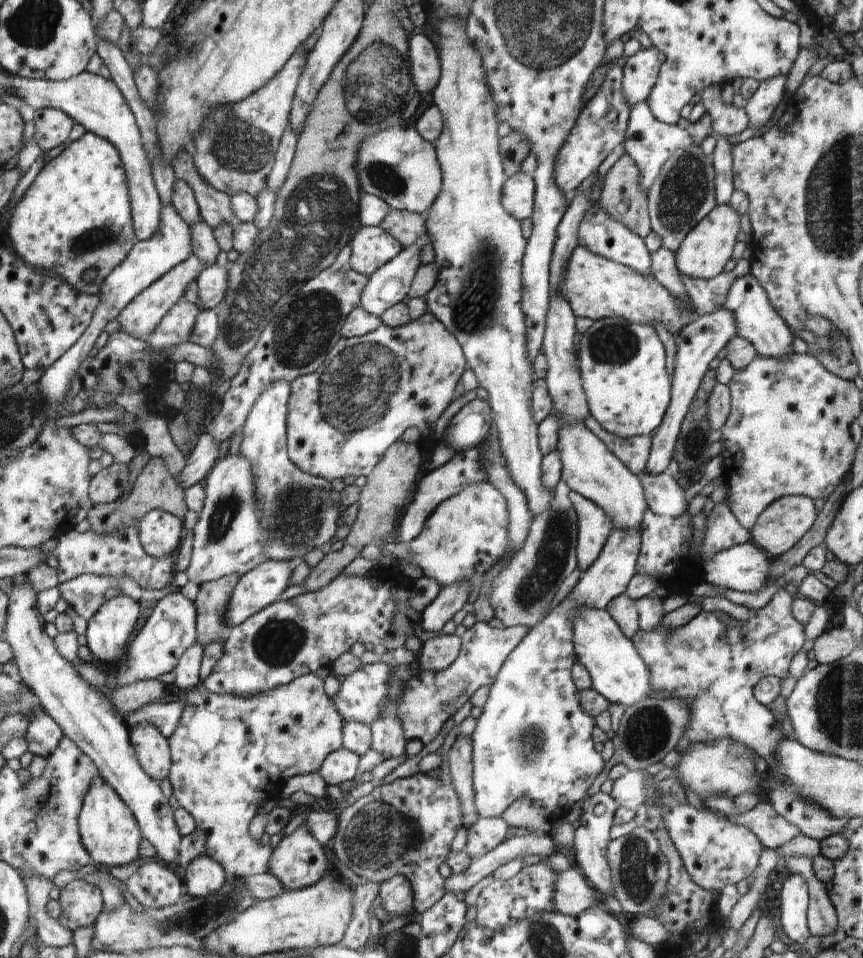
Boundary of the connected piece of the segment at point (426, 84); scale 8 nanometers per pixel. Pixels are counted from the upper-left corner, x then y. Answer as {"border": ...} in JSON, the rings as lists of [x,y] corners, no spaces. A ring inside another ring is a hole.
{"border":[[[421,31],[407,36],[408,58],[411,62],[412,80],[419,94],[428,94],[439,84],[443,70],[435,44]]]}

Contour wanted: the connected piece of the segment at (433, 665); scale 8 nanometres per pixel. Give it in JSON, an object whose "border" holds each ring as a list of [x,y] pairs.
{"border":[[[457,635],[434,636],[422,643],[416,665],[422,670],[438,672],[448,668],[460,654],[462,638]]]}

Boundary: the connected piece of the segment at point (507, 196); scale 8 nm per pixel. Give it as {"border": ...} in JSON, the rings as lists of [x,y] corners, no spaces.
{"border":[[[521,170],[507,177],[507,180],[504,180],[503,200],[500,204],[503,204],[504,210],[516,217],[516,220],[530,219],[535,212],[535,180],[533,177]]]}

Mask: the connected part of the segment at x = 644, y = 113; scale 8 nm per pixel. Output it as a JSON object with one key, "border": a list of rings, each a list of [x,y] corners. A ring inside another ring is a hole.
{"border":[[[638,102],[632,106],[632,112],[628,116],[628,126],[626,127],[626,138],[623,146],[628,156],[638,165],[640,169],[639,184],[648,192],[654,179],[658,177],[664,162],[670,158],[672,152],[678,148],[687,148],[694,146],[694,140],[684,125],[669,125],[658,121],[652,112],[650,106],[644,102]]]}

